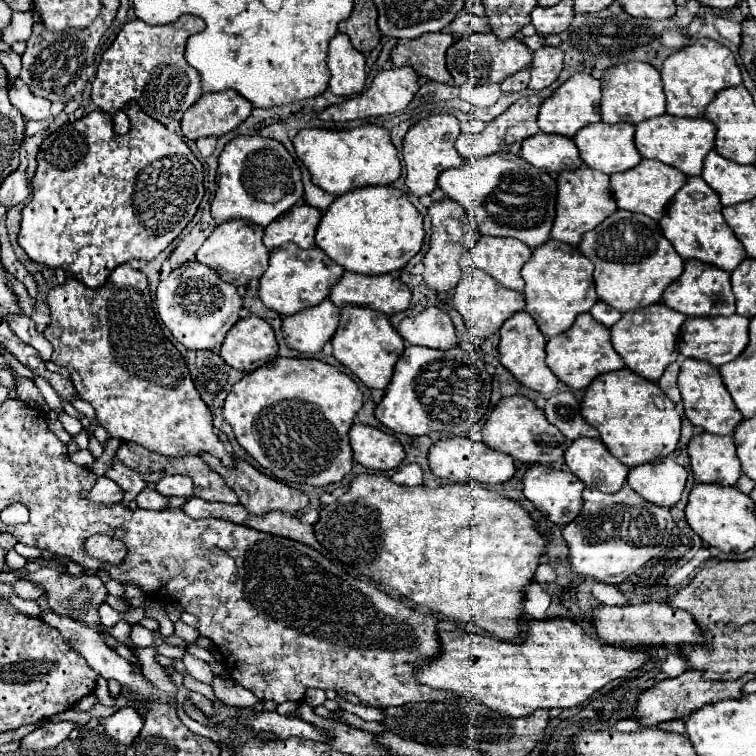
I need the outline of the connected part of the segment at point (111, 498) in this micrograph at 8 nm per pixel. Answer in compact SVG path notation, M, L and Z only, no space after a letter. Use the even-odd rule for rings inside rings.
M98 477L92 491L88 491L86 495L90 501L104 503L104 505L114 505L124 499L124 491L120 489L120 485L116 485L114 481L110 481L106 477Z

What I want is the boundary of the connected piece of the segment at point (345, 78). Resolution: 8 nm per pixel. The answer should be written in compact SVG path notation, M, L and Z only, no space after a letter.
M338 33L330 41L328 51L330 91L340 97L356 95L366 83L366 59L350 45L348 35Z

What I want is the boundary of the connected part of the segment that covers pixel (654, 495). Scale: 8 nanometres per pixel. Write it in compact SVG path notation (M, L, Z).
M660 459L632 467L626 481L646 501L660 507L672 507L680 501L686 477L686 469L674 459Z

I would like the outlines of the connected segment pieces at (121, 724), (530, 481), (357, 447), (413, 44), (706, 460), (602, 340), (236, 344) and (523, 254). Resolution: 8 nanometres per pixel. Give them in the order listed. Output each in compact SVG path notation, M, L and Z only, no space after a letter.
M122 707L114 715L104 719L106 733L124 745L130 745L134 741L134 737L142 729L142 723L144 723L142 715L132 707Z
M534 465L530 467L524 477L524 497L534 503L534 507L546 515L552 523L564 527L568 523L572 523L582 509L582 491L584 491L584 483L580 479L574 477L574 473L566 473L566 471L556 471L544 465Z
M352 425L350 445L354 451L354 459L366 469L374 471L396 469L406 455L394 435L368 425Z
M426 33L418 39L398 43L392 49L394 67L412 67L420 77L448 83L450 73L446 69L446 49L456 43L460 35L456 33Z
M700 433L688 445L692 473L698 483L718 483L724 487L736 485L742 475L732 437Z
M582 313L580 317L576 317L574 325L568 331L548 339L546 353L548 353L546 361L552 373L572 389L586 389L598 375L624 369L624 361L610 343L610 329L594 321L590 313Z
M258 315L240 319L232 327L232 333L228 333L228 337L224 339L220 357L238 371L256 371L258 367L278 357L274 329Z
M480 237L472 249L474 265L494 277L500 285L522 291L524 279L520 269L530 259L532 249L516 239L496 239L496 237Z

